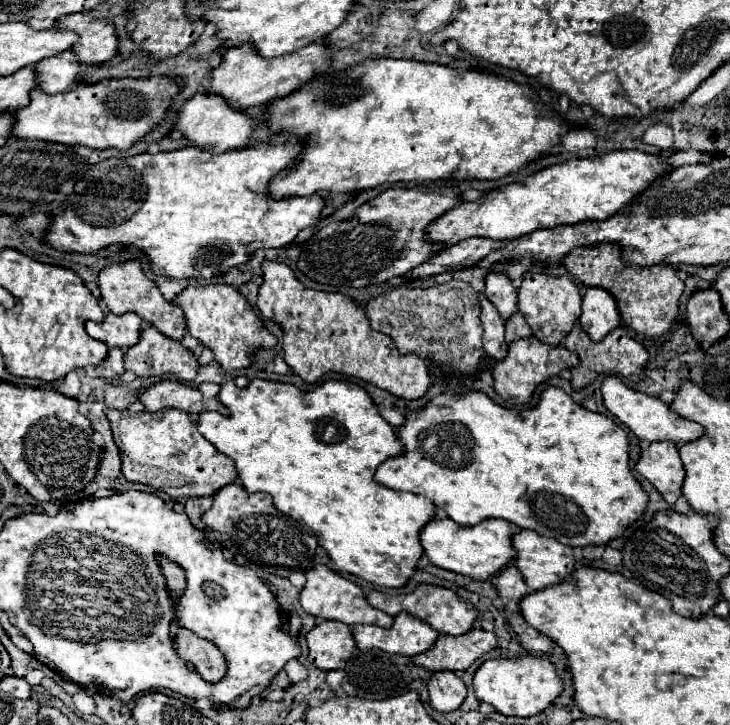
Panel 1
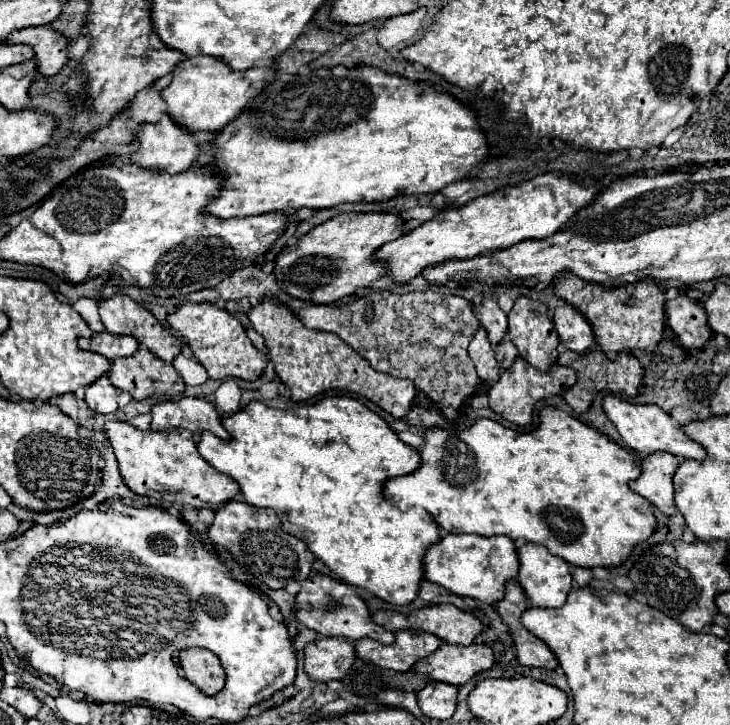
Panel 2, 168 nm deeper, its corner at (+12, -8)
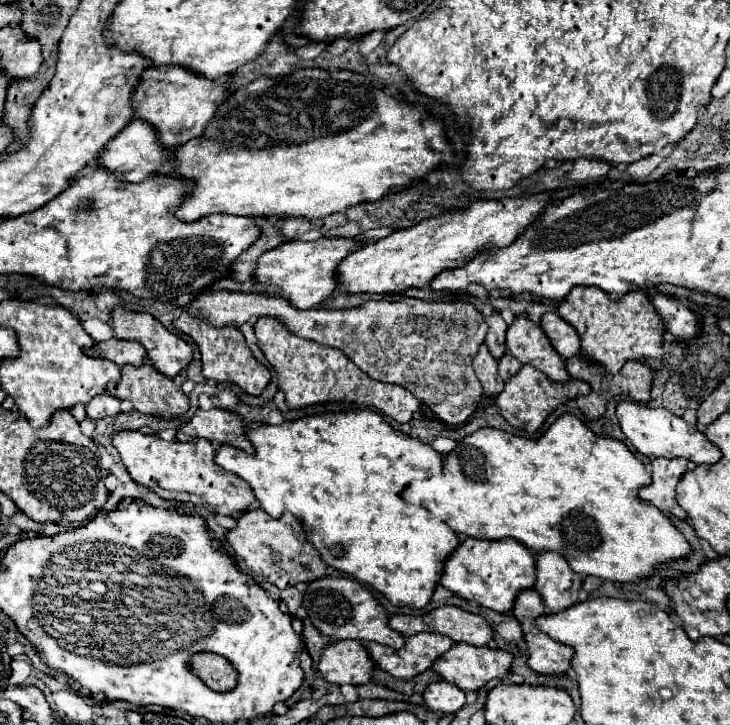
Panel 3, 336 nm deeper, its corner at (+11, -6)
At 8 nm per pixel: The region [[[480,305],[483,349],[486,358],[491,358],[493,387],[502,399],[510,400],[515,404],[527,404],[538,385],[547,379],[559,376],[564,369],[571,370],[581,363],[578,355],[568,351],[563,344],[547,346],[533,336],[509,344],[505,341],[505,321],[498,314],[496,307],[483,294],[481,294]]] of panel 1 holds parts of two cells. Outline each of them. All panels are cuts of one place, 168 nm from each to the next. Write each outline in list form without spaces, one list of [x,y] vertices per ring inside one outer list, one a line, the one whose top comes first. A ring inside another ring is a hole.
[[[485,295],[480,298],[483,326],[482,342],[486,358],[492,362],[502,361],[508,353],[509,343],[505,341],[505,321],[502,320],[498,310]]]
[[[536,337],[519,339],[509,344],[508,353],[502,361],[492,362],[491,376],[493,376],[493,387],[502,397],[515,404],[527,404],[533,396],[534,390],[544,383],[560,375],[564,369],[572,369],[579,366],[578,355],[564,348],[563,344],[557,346],[547,346],[541,343]]]

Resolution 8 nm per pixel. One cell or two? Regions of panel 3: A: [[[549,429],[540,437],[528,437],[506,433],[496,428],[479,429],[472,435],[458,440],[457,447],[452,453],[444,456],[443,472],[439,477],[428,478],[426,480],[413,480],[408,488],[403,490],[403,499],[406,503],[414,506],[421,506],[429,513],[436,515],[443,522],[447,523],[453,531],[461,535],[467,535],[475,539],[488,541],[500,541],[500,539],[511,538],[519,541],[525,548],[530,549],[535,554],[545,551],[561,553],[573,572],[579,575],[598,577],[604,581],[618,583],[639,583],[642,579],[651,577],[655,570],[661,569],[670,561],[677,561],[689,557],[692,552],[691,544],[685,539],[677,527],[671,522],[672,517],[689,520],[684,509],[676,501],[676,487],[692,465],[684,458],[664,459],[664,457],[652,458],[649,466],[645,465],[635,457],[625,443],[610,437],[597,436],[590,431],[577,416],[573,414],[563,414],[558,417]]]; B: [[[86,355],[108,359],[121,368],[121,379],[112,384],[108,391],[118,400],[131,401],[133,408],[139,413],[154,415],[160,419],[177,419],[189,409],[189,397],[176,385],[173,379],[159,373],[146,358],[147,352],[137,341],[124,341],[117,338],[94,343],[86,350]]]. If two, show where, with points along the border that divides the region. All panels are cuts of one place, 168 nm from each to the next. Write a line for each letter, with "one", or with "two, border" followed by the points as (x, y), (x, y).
A: two, border (648, 466), (651, 480), (638, 492), (638, 496), (663, 510), (669, 516)
B: two, border (146, 359), (138, 366), (124, 364), (120, 367)

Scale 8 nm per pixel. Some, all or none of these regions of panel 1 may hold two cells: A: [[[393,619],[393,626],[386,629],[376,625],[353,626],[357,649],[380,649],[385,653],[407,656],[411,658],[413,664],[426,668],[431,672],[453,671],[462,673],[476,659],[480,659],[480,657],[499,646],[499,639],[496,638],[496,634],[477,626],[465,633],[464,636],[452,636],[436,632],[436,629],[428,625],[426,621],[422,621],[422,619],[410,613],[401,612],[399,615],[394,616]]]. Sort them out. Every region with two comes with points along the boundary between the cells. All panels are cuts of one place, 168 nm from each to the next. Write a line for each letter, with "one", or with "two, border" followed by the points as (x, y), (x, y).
A: two, border (441, 634), (426, 650), (410, 657)

